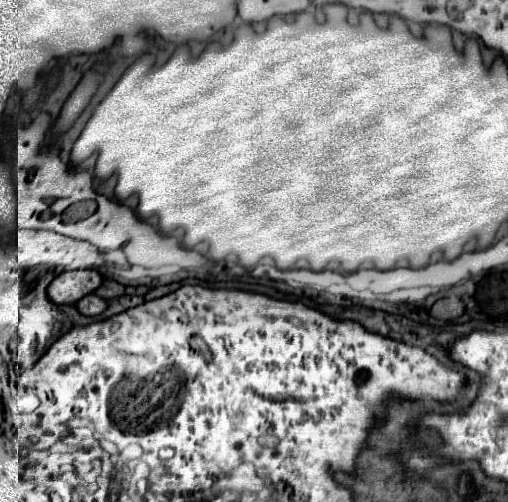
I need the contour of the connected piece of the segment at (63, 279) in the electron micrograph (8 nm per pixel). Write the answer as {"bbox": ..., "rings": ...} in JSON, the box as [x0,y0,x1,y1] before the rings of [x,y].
{"bbox":[47,270,103,304],"rings":[[[73,270],[59,274],[47,288],[47,296],[55,304],[77,304],[83,296],[95,292],[103,278],[97,270]]]}

